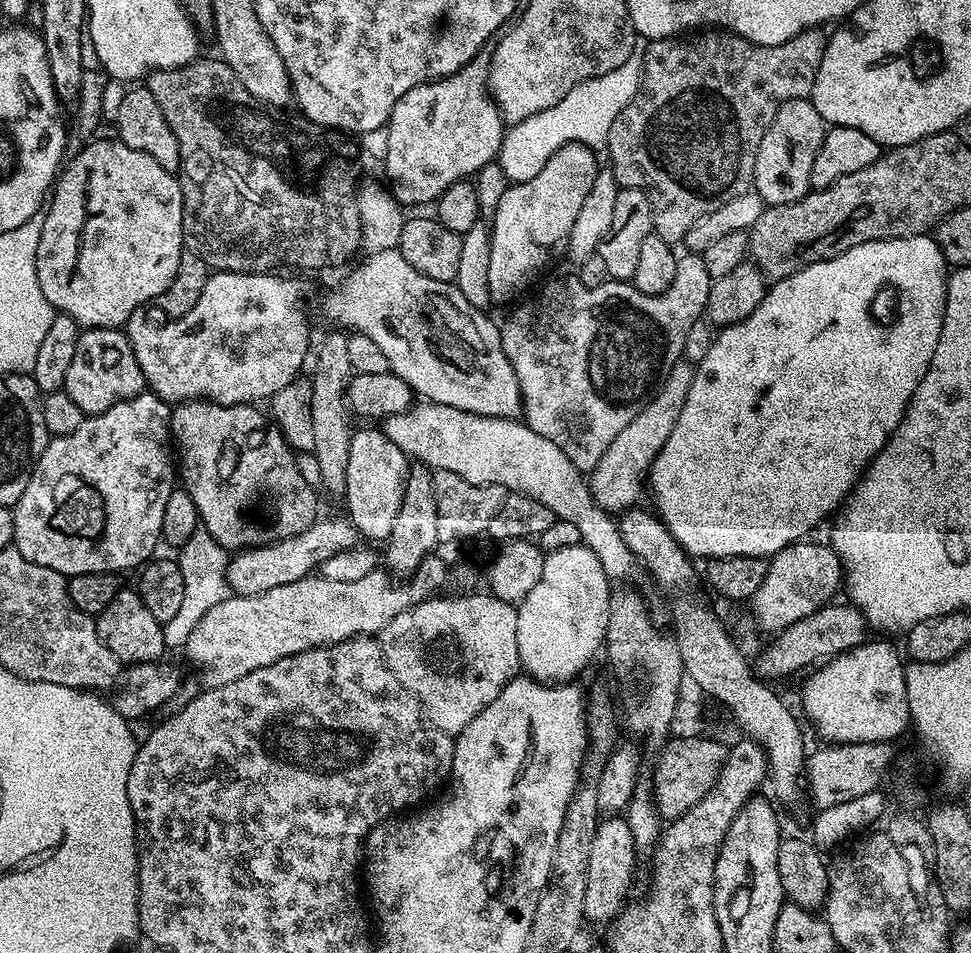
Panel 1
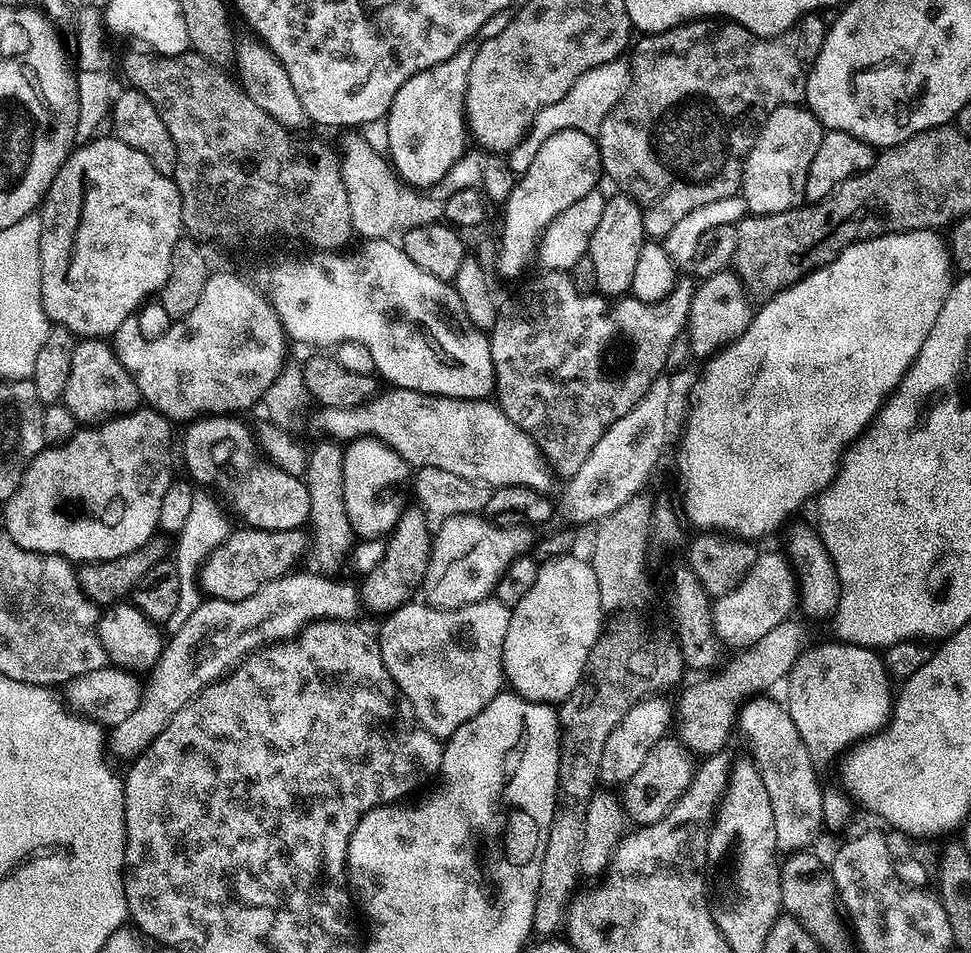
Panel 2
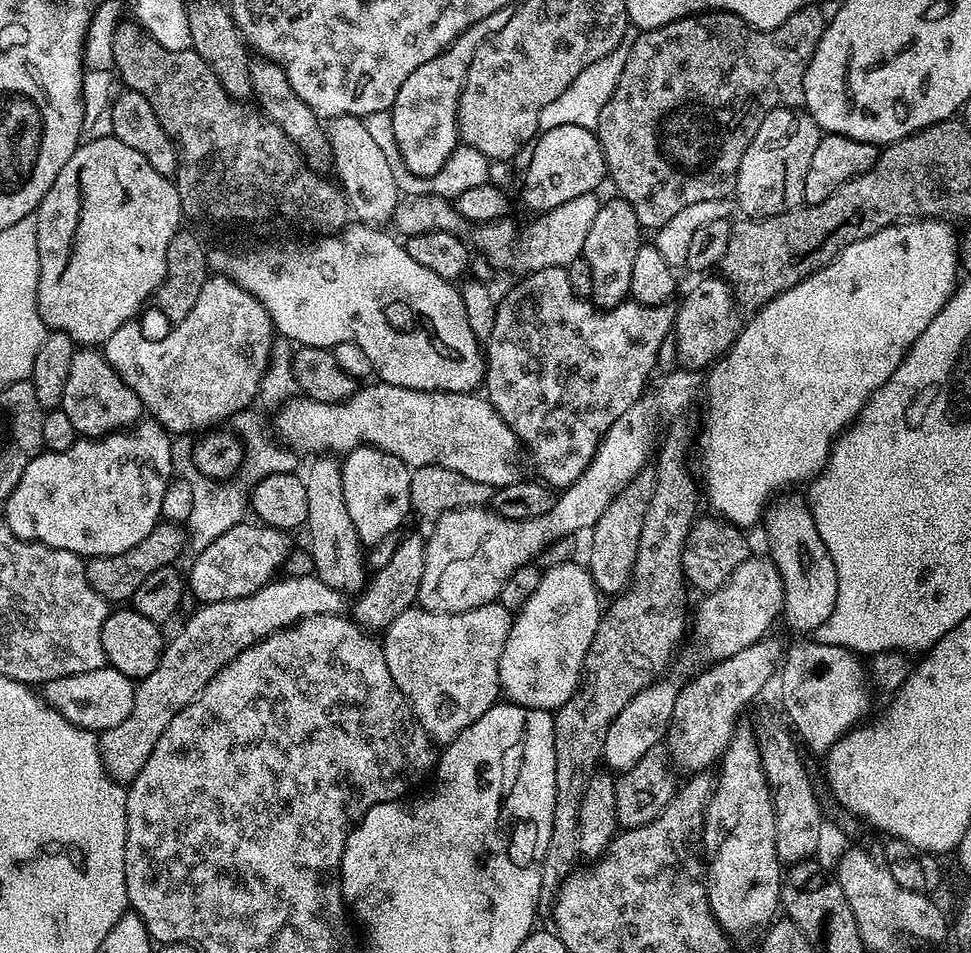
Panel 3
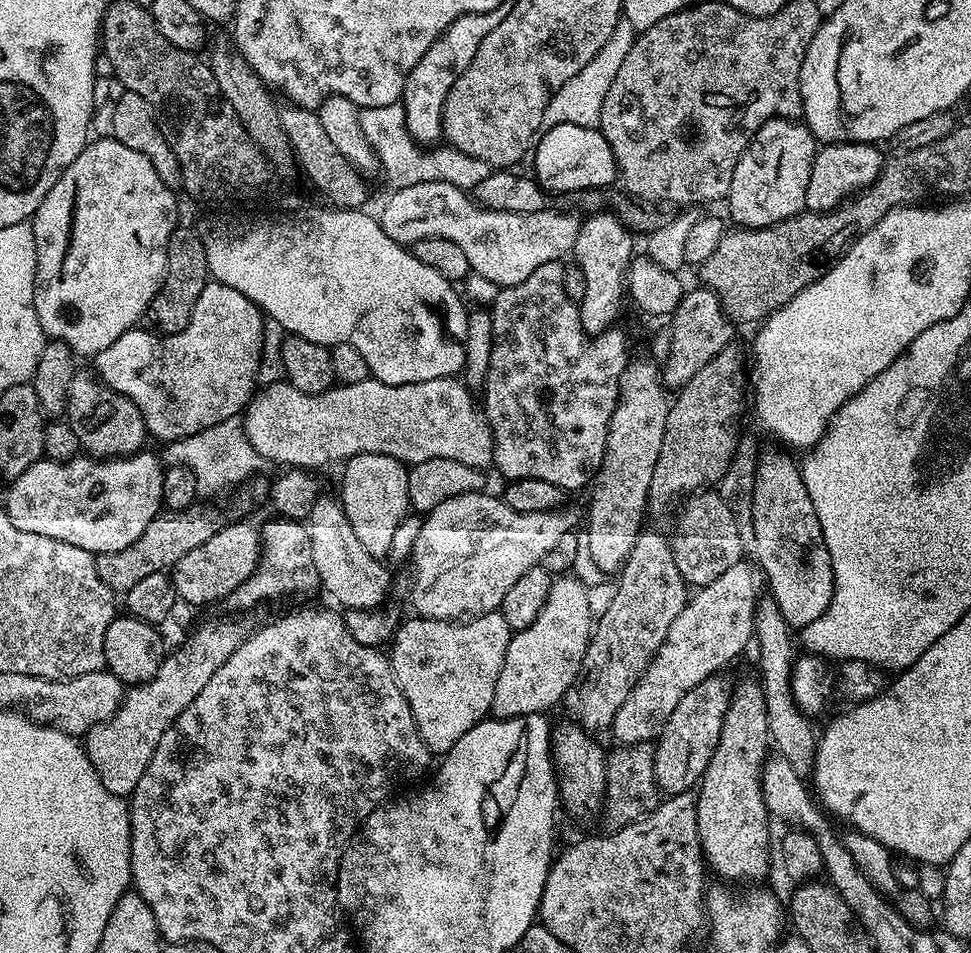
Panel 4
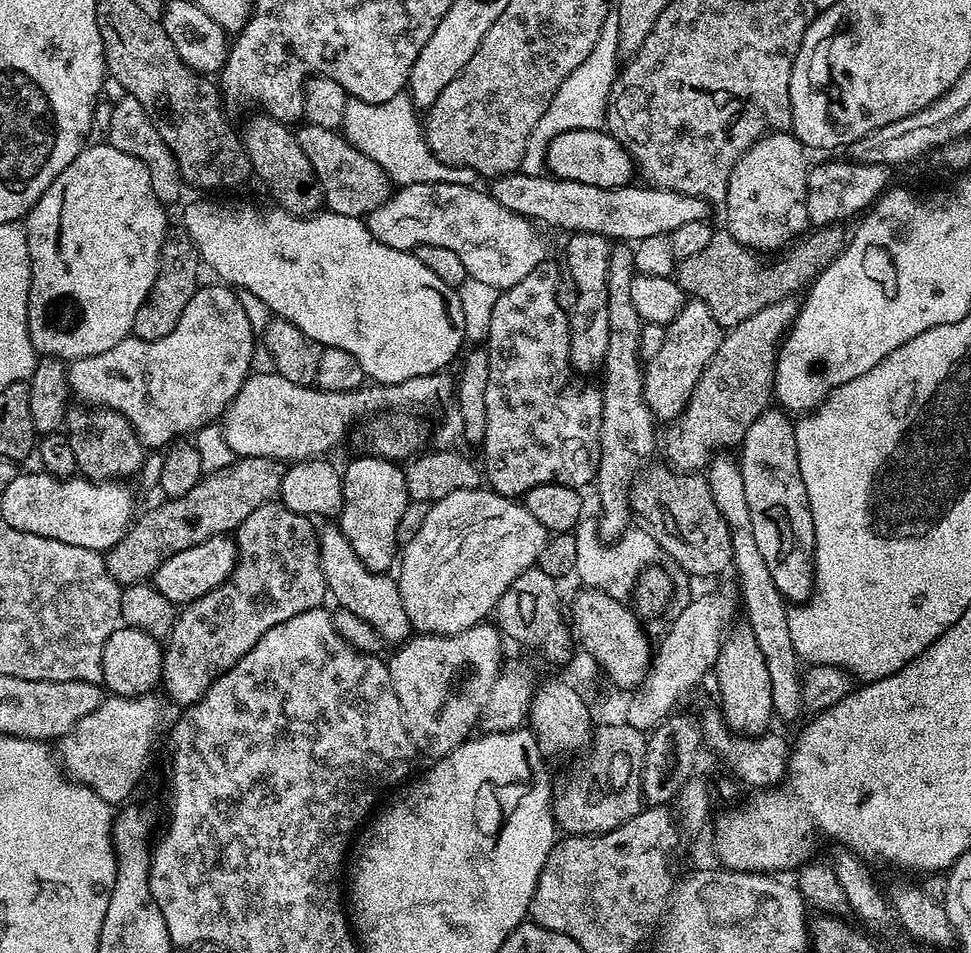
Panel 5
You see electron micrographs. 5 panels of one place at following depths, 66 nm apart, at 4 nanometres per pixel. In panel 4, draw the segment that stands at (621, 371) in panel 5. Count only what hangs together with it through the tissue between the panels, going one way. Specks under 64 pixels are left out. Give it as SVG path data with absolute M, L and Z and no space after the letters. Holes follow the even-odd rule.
M633 359L620 376L620 397L608 423L608 446L604 449L604 462L595 477L596 490L592 494L592 505L588 508L586 543L590 546L590 558L594 558L594 566L598 566L601 574L619 573L628 560L638 534L645 527L644 508L646 512L650 504L650 478L654 478L654 466L658 466L658 454L662 454L662 434L666 434L666 418L670 407L670 396L667 394L658 375L657 365L651 359Z

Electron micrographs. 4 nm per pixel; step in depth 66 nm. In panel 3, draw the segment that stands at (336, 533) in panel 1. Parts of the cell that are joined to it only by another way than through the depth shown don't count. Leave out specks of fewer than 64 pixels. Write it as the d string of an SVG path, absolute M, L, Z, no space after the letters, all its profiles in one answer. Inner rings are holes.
M243 522L226 530L205 549L195 553L192 569L186 572L186 588L200 599L201 605L237 600L254 594L277 575L276 568L283 569L294 545L287 531L261 526L256 522Z

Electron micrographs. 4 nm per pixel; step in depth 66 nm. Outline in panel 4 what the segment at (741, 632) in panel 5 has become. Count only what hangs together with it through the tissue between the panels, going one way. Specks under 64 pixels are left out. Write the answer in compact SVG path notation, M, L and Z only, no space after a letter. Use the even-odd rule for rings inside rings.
M755 679L732 688L732 701L722 722L720 744L714 750L710 762L700 777L696 792L698 810L698 834L700 847L707 867L728 880L760 880L768 872L768 810L760 785L764 762L770 752L770 737L767 726L766 698Z

